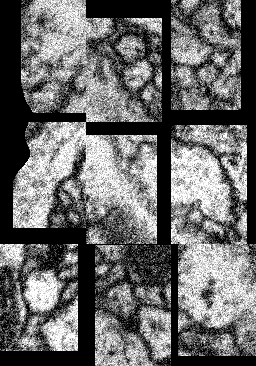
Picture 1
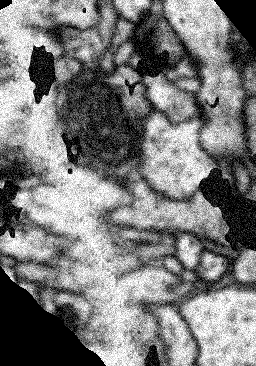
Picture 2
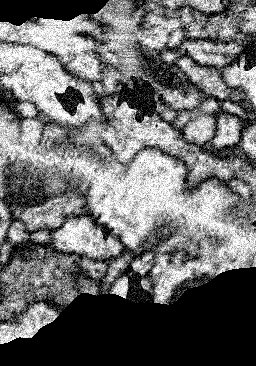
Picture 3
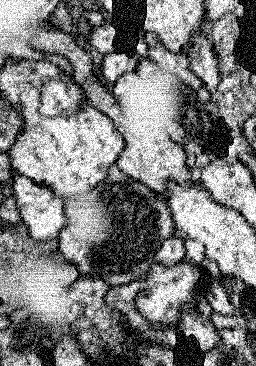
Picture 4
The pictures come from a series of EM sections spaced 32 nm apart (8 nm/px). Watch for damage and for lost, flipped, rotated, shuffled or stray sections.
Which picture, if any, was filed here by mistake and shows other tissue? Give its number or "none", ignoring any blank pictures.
none

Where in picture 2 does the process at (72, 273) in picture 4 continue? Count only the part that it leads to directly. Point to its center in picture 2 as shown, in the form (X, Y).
(122, 56)

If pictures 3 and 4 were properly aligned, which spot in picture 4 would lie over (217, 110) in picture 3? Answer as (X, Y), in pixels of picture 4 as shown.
(143, 66)

